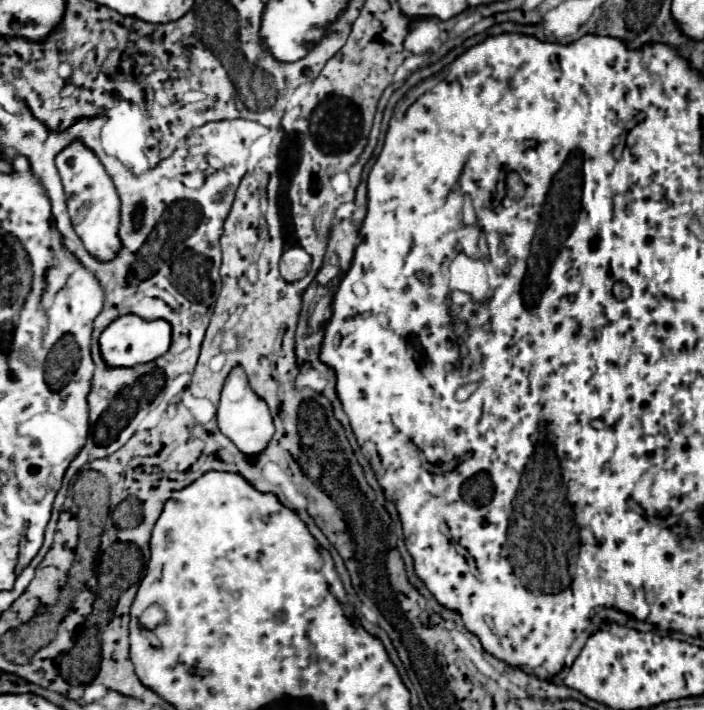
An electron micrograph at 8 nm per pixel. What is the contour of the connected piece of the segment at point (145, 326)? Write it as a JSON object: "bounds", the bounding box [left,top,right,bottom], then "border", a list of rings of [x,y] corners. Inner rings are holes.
{"bounds":[100,315,172,367],"border":[[[124,315],[112,321],[100,335],[100,349],[108,365],[112,367],[134,367],[140,363],[148,363],[158,359],[170,349],[172,343],[172,327],[164,319],[146,321],[138,315]]]}

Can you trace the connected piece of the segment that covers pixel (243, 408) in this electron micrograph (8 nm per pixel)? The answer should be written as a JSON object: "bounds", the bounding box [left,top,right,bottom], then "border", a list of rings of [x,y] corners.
{"bounds":[216,365,274,457],"border":[[[242,365],[232,367],[232,371],[230,371],[228,377],[226,377],[216,419],[218,419],[220,431],[222,431],[232,443],[236,443],[236,447],[240,447],[242,453],[246,453],[246,455],[250,455],[250,457],[258,455],[258,453],[268,445],[268,441],[270,441],[272,435],[274,435],[274,423],[272,423],[270,409],[268,409],[266,401],[260,399],[260,397],[252,391],[252,387],[248,385],[248,379],[246,379],[246,373],[244,373]]]}

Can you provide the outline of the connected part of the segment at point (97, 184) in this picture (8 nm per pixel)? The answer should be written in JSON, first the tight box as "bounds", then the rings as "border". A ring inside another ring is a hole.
{"bounds":[56,141,120,261],"border":[[[80,141],[70,143],[56,155],[56,167],[64,183],[64,193],[68,199],[68,211],[74,231],[78,233],[78,237],[84,241],[86,249],[92,255],[96,255],[102,261],[112,259],[112,255],[120,251],[120,239],[118,239],[120,199],[110,175],[106,173],[94,151]]]}

